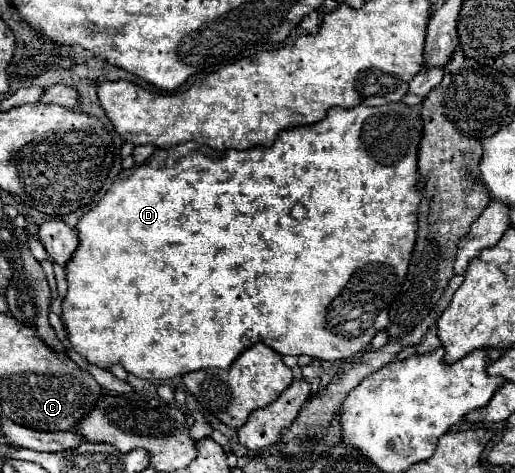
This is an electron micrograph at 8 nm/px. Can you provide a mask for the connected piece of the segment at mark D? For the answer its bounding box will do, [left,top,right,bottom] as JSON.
[61,103,421,379]

